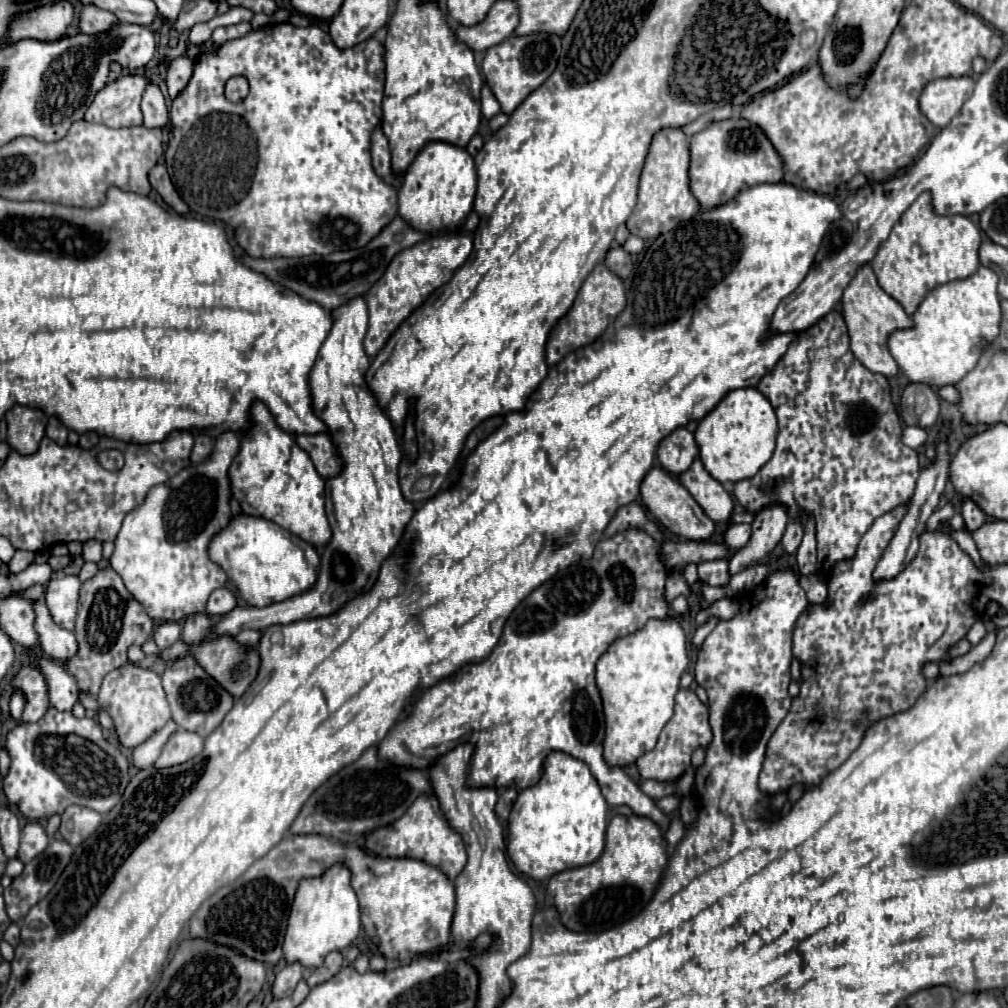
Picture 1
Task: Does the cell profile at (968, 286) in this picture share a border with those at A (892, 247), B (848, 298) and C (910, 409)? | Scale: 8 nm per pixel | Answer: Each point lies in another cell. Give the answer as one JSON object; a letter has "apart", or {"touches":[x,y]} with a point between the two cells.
{"A":{"touches":[939,285]},"B":{"touches":[888,336]},"C":{"touches":[923,383]}}

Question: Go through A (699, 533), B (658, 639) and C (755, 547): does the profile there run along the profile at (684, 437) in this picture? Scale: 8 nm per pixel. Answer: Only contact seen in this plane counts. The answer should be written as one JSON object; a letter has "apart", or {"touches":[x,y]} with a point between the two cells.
{"A":{"touches":[667,471]},"B":"apart","C":"apart"}

